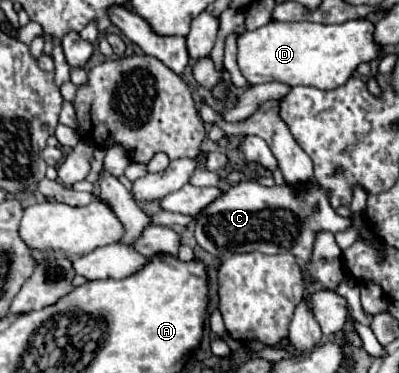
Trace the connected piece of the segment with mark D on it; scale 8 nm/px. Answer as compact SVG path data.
M369 19L345 21L341 25L271 21L237 37L237 63L251 85L281 81L289 87L311 85L317 89L335 89L341 87L361 63L371 63L383 55L383 47L375 43L373 35L375 25Z

